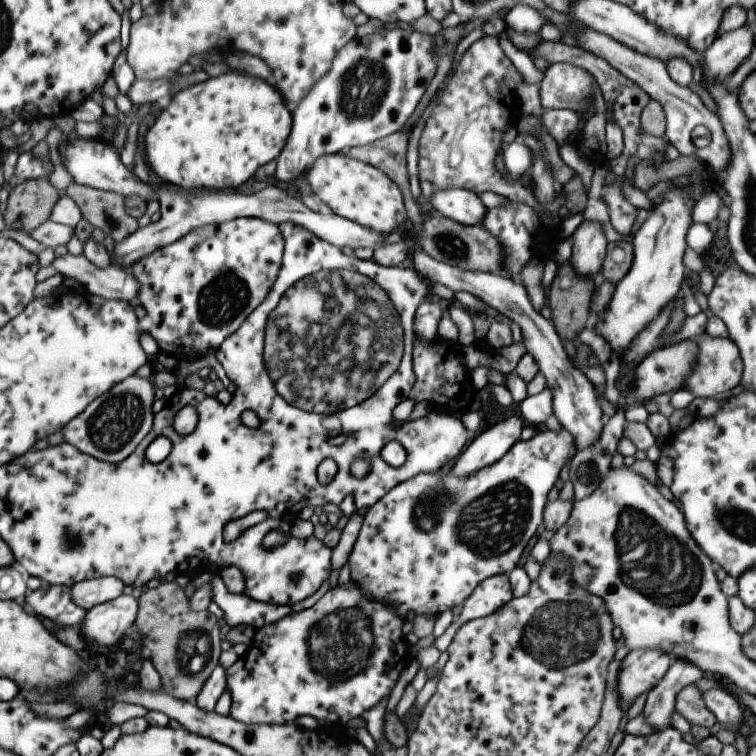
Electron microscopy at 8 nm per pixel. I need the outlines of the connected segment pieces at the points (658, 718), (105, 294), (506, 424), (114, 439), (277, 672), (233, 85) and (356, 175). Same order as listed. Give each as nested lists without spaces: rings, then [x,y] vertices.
[[[672,660],[669,670],[661,680],[647,692],[641,710],[643,720],[653,728],[651,734],[657,734],[665,728],[671,728],[669,716],[673,714],[677,692],[703,676],[701,670],[689,662]]]
[[[69,253],[61,258],[54,258],[51,266],[57,274],[73,279],[81,289],[103,300],[121,298],[123,301],[129,301],[137,297],[139,286],[128,269],[121,270],[111,264],[105,268],[97,268],[87,262],[83,255],[71,256]]]
[[[510,416],[471,435],[465,450],[451,466],[453,476],[469,476],[483,466],[497,462],[519,440],[525,424],[519,416]]]
[[[140,375],[127,376],[121,382],[114,384],[107,390],[93,398],[85,410],[81,410],[63,428],[63,440],[74,446],[79,452],[92,456],[109,464],[117,464],[135,450],[143,437],[151,428],[153,413],[154,386],[150,378]]]
[[[349,581],[347,586],[336,583],[310,608],[293,611],[273,624],[255,629],[247,652],[225,669],[225,691],[230,694],[229,718],[243,724],[281,724],[299,716],[312,716],[344,730],[346,722],[359,718],[390,694],[401,670],[414,659],[411,645],[401,634],[403,623],[391,606],[363,598],[353,582]]]
[[[229,71],[225,76],[209,77],[178,91],[169,106],[160,110],[153,125],[146,130],[143,144],[147,168],[155,172],[164,185],[178,190],[237,188],[249,180],[259,166],[277,158],[289,136],[291,113],[285,109],[281,94],[270,81],[253,80],[249,76]]]
[[[333,153],[319,156],[313,162],[311,168],[306,171],[306,174],[306,180],[314,198],[321,200],[332,213],[341,216],[341,218],[346,218],[359,226],[363,226],[363,228],[369,228],[369,230],[384,236],[394,229],[401,228],[405,222],[408,222],[399,188],[384,172],[377,170],[377,167],[349,158],[344,153]]]

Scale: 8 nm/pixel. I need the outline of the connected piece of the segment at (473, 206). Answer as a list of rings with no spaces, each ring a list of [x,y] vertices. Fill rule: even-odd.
[[[467,189],[435,190],[428,199],[439,214],[464,225],[480,225],[487,210],[478,195]]]

